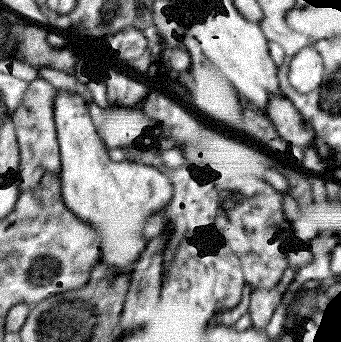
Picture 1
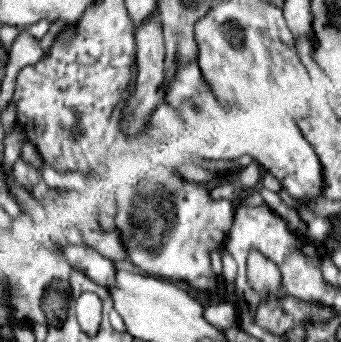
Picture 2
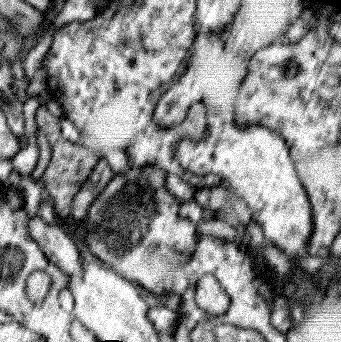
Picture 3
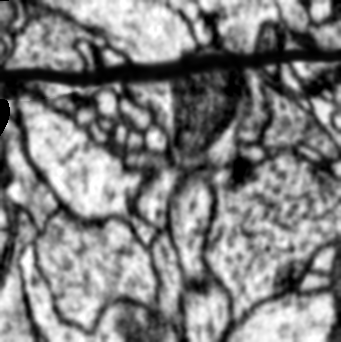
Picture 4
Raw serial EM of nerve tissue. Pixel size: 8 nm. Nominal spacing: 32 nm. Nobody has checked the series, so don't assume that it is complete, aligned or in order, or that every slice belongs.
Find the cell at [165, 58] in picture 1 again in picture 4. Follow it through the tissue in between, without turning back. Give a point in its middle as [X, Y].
[110, 60]

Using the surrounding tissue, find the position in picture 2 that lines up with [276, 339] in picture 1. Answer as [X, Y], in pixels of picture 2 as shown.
[0, 27]

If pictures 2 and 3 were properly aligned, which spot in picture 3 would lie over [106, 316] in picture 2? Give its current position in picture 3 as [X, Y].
[56, 294]

